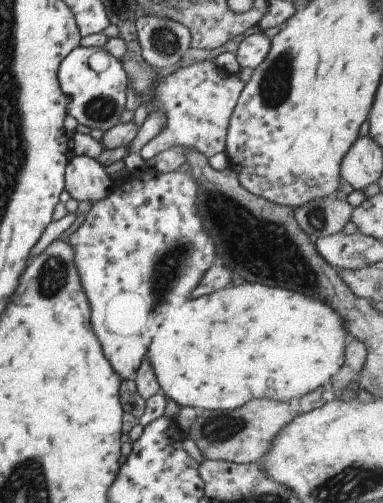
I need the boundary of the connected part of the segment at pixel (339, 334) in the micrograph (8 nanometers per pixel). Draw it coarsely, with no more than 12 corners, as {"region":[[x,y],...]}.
{"region":[[236,284],[168,312],[165,396],[231,411],[320,391],[345,361],[323,298]]}

